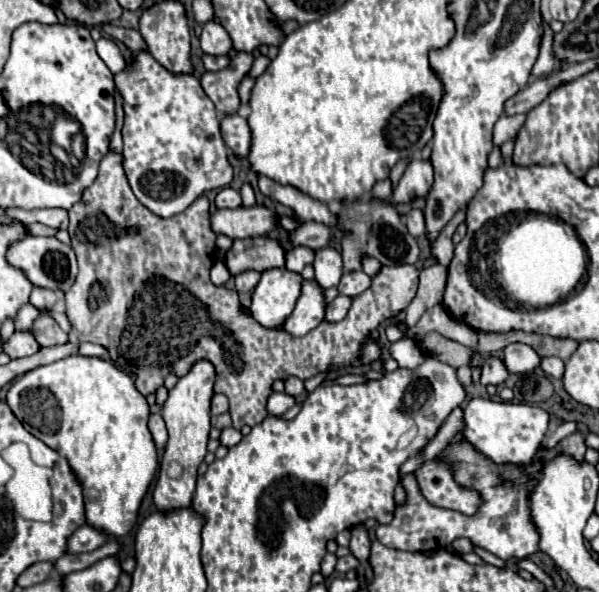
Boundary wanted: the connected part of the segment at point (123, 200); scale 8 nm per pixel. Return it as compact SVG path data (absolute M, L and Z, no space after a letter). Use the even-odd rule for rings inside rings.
M108 151L104 155L104 159L100 161L100 171L98 171L98 177L96 181L84 191L82 199L68 211L70 213L70 225L68 225L68 233L70 233L70 239L72 239L72 249L78 257L78 277L74 281L74 285L70 287L68 291L68 319L72 323L72 331L70 331L70 337L74 337L76 341L90 341L90 343L100 343L104 345L108 351L110 351L110 357L116 365L120 365L120 369L124 369L126 373L134 371L136 375L136 389L142 393L142 395L148 395L148 393L154 393L162 383L164 383L164 377L168 373L176 373L178 377L182 377L184 373L188 373L190 365L198 359L208 359L216 365L216 385L214 385L214 391L216 393L224 393L228 399L230 399L230 415L232 415L232 423L234 423L234 429L242 429L244 425L258 425L260 421L264 421L268 417L268 411L266 411L266 401L268 397L272 395L272 383L276 379L288 379L292 375L300 377L300 379L310 379L318 373L326 373L326 371L342 371L344 367L360 367L360 365L372 365L372 363L378 363L382 361L382 349L378 345L378 341L370 339L368 335L372 335L380 323L384 323L386 319L396 319L398 313L402 313L410 303L412 299L416 297L416 291L418 291L418 281L420 281L420 271L412 265L398 265L398 267L382 267L382 271L372 279L372 285L354 297L352 301L352 309L348 311L348 315L338 321L338 323L330 323L330 321L324 321L320 323L316 329L312 329L308 335L304 337L292 337L290 333L286 333L284 329L260 329L260 325L256 325L256 321L252 321L250 313L242 311L240 307L240 301L238 301L238 293L236 291L230 291L226 287L216 287L212 281L210 281L210 267L214 263L214 251L216 251L216 233L212 231L210 227L210 199L208 197L198 197L184 213L172 217L172 219L162 219L158 215L154 215L152 211L148 211L138 199L136 195L132 193L130 189L130 183L128 183L128 177L124 173L124 157L122 153L116 153L116 151ZM98 289L104 293L104 299L100 301L98 305Z

